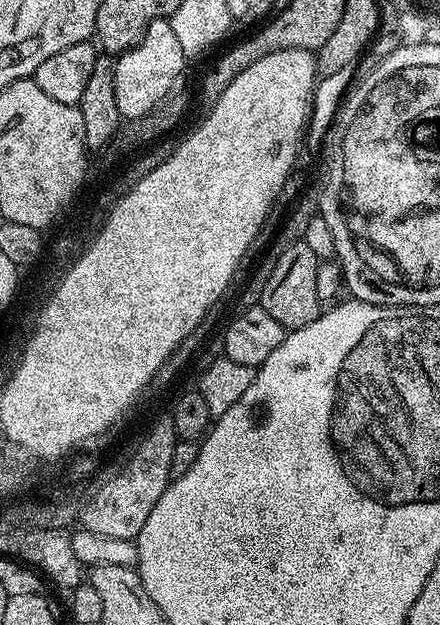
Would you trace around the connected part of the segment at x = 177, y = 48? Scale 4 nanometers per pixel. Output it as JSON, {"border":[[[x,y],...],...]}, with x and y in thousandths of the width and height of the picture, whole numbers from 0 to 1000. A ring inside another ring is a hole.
{"border":[[[361,29],[343,35],[318,59],[318,69],[270,88],[255,109],[259,160],[268,160],[275,190],[318,189],[341,179],[341,173],[350,173],[350,166],[359,166],[359,160],[377,154],[386,134],[395,134],[395,128],[420,117],[418,104],[423,94],[414,70],[405,70],[405,58],[395,58],[389,34],[382,29]]]}

